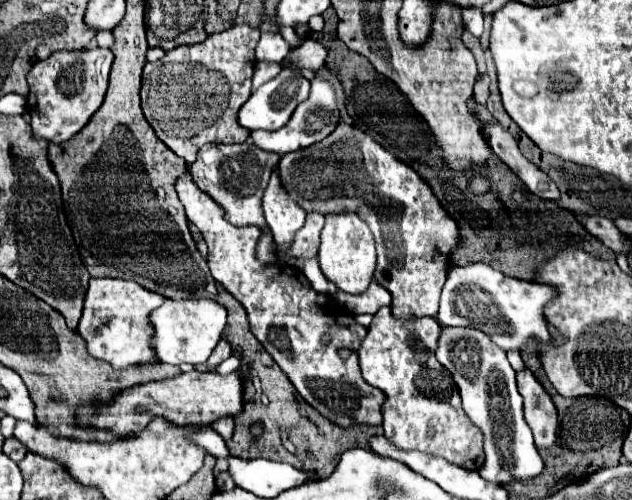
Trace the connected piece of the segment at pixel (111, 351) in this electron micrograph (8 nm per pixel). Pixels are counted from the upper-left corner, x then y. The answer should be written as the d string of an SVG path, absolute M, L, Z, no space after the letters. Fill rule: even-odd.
M92 278L78 324L78 334L86 340L88 354L96 360L110 362L110 366L118 370L130 366L152 366L158 362L158 358L154 358L154 350L150 350L150 334L154 334L150 314L162 306L162 302L166 302L166 298L132 280Z

